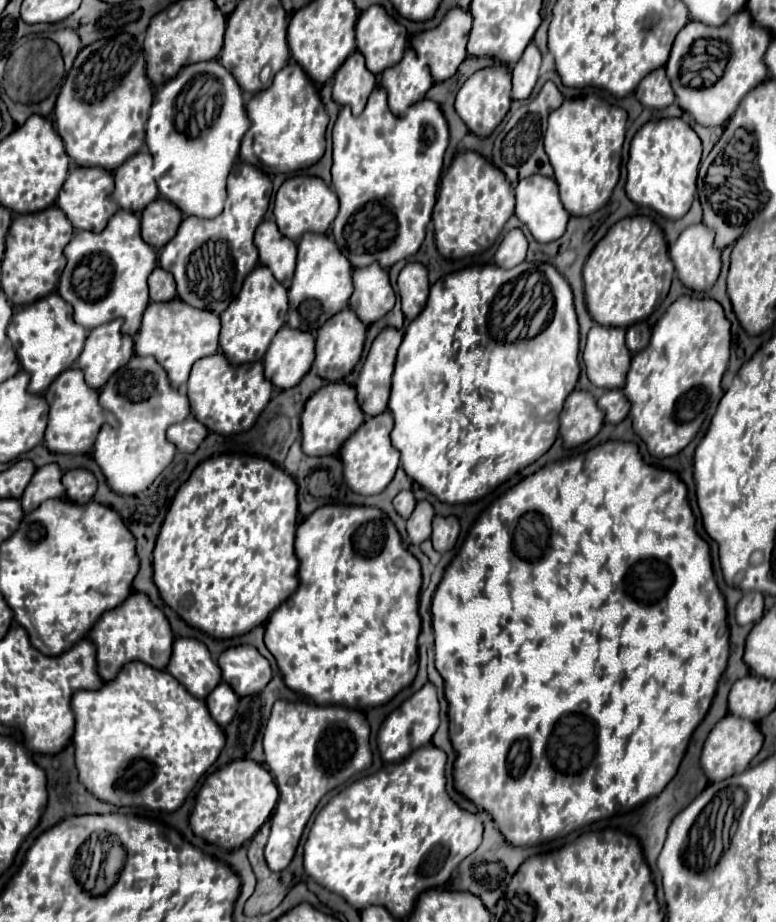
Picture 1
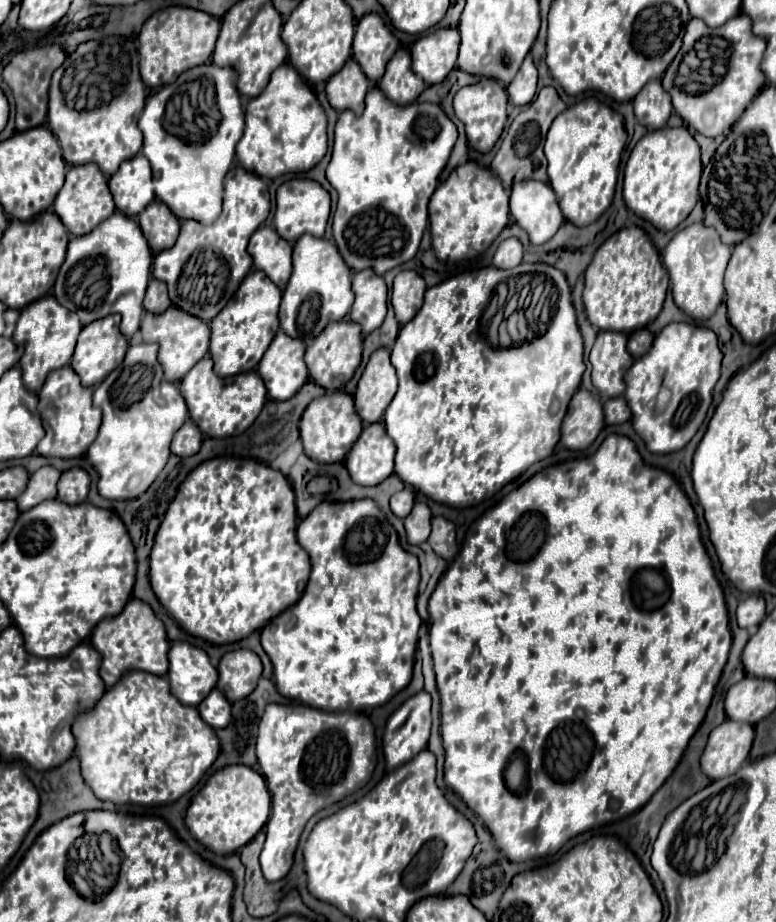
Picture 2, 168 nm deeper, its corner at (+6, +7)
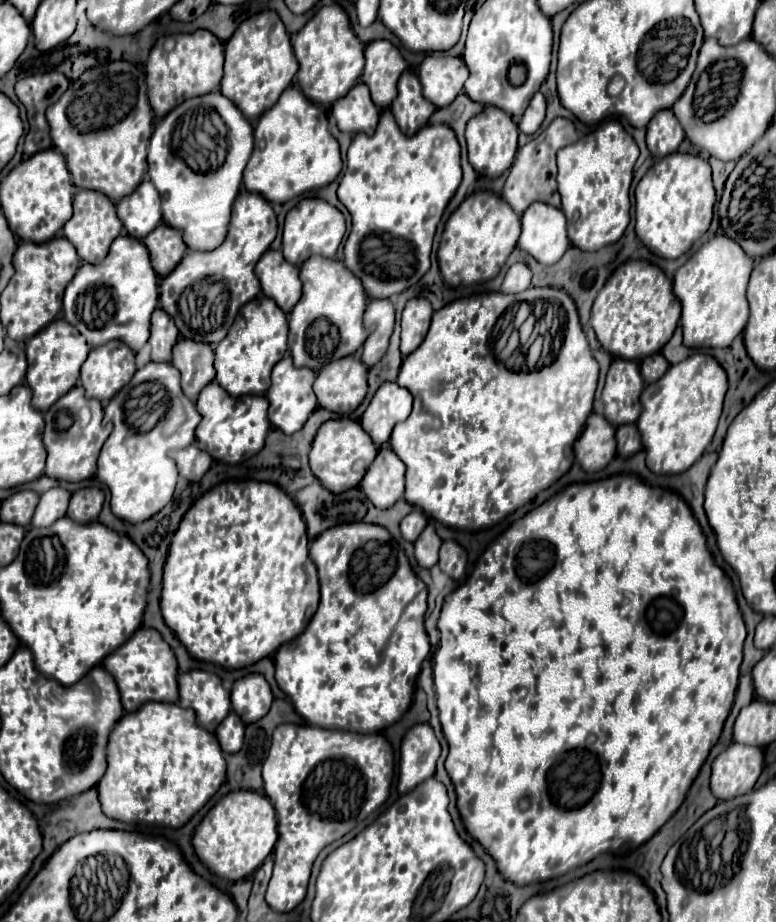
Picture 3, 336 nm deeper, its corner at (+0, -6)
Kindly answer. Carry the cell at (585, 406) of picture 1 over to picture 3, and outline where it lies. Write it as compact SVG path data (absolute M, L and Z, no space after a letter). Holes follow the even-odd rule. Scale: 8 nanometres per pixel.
M592 412L588 416L584 432L574 442L576 462L582 466L582 470L598 472L614 458L616 454L614 432L616 428L602 414Z

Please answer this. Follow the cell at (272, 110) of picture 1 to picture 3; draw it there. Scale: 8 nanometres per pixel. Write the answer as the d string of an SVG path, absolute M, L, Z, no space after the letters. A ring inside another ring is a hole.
M288 86L278 102L266 110L254 130L254 152L244 172L244 186L270 202L286 200L332 182L342 170L338 140L328 132L326 112L306 100L296 86Z

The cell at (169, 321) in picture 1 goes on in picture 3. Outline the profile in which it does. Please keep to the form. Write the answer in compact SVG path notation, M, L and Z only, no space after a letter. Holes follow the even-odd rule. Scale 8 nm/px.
M180 338L172 348L172 364L180 372L182 392L196 400L198 392L214 380L214 348L196 340Z

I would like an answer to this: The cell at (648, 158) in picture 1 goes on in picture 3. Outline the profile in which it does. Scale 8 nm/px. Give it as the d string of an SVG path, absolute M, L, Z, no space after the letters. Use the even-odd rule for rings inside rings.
M672 152L658 160L638 182L636 192L636 234L662 258L682 256L710 226L716 192L710 164L700 154Z

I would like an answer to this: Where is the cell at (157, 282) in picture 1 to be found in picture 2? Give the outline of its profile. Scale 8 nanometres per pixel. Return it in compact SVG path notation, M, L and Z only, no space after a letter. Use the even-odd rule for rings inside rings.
M152 279L150 285L148 285L148 291L146 291L146 299L144 299L144 309L154 313L154 315L160 315L164 313L168 307L170 307L170 299L168 299L168 291L164 287L164 283Z

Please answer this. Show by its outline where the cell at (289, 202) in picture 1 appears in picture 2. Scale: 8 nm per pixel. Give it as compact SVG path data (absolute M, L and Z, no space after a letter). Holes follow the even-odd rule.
M292 179L278 187L276 193L276 213L274 213L274 227L282 239L294 243L302 235L324 237L328 217L330 217L330 193L312 179Z

